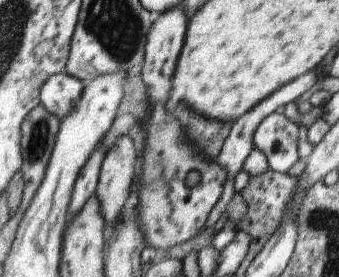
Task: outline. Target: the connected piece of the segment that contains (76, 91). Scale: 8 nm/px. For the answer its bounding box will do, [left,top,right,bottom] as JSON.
[40,72,83,119]

